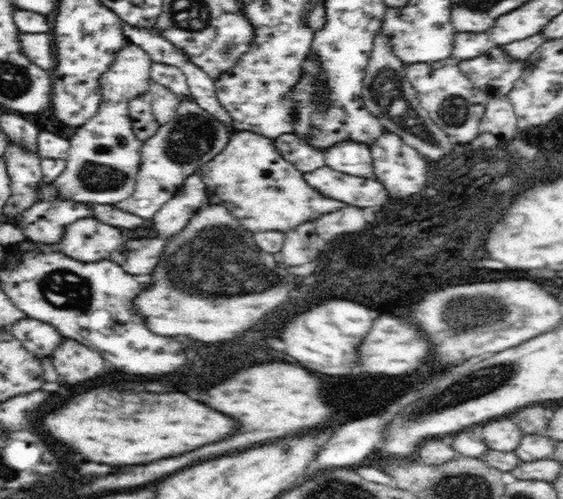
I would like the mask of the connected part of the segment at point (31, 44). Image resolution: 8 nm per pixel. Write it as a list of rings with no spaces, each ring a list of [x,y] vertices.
[[[20,32],[20,51],[40,68],[52,70],[56,66],[56,49],[52,33],[28,34]]]

